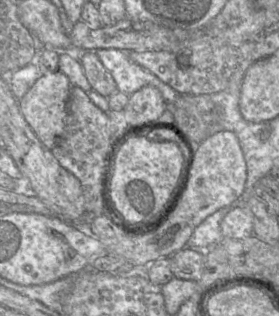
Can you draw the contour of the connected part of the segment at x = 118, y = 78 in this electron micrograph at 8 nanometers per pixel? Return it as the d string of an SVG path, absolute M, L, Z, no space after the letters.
M111 48L95 51L96 56L113 76L117 91L131 95L144 86L152 86L159 90L167 104L174 103L179 94L156 75L131 61L128 53Z

